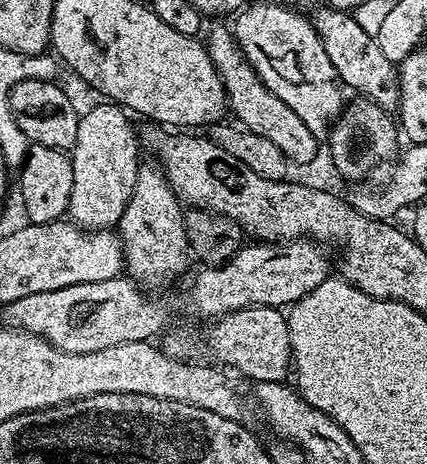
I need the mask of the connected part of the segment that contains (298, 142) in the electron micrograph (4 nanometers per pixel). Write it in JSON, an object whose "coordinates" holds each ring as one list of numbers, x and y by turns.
{"coordinates":[[223,22,212,24,215,25,211,29,206,29,205,47,223,83,230,115,235,115,234,119,247,131,261,134,261,138,269,138,269,142,273,142,287,155,292,165,309,163,318,154,319,144,321,148,320,137,315,136,313,130,309,130,309,126,305,126,305,122,301,122,301,118,297,118,297,114,293,114,293,110,285,106,285,102,281,102,281,98,277,98,277,94,273,94,269,86,265,86,265,82,261,82,261,78,255,73,253,66,249,66,243,51,239,49,234,31,228,25,226,28]]}

